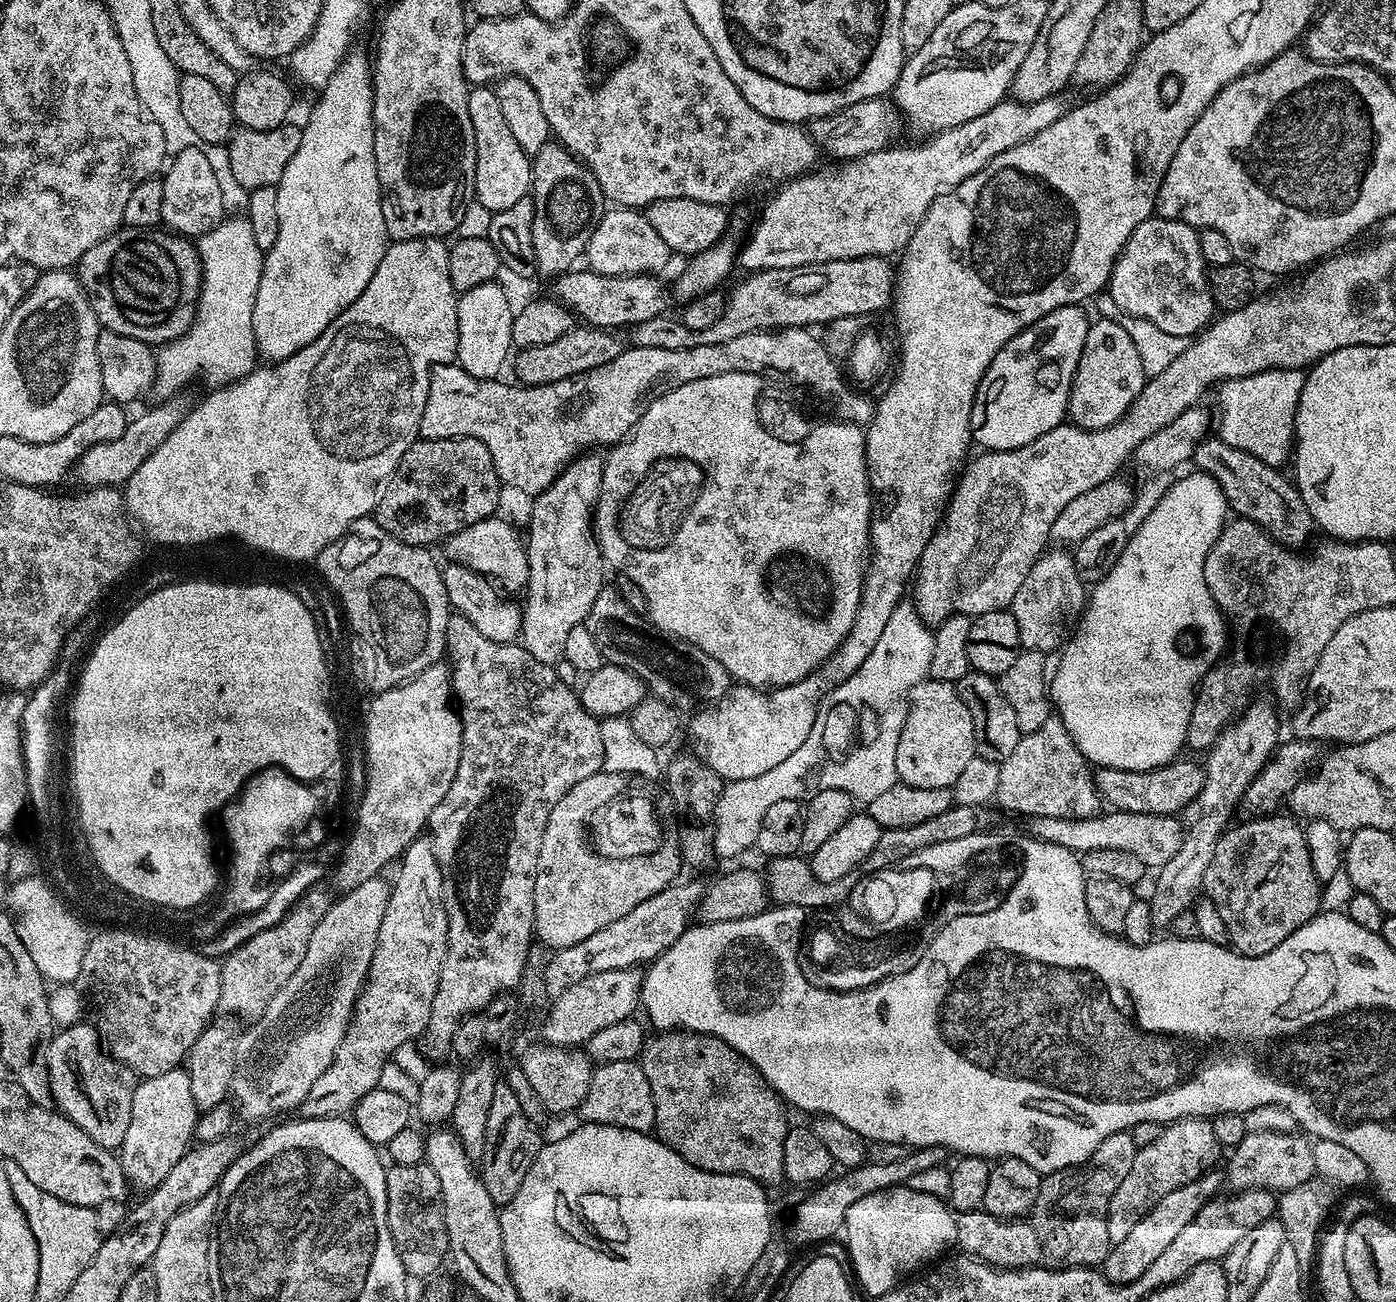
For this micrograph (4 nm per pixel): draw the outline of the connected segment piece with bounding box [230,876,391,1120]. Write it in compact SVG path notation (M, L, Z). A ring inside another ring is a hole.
M375 876L362 882L362 886L354 886L354 890L333 899L330 910L326 910L322 922L318 922L310 938L310 946L306 946L306 958L302 958L302 966L298 966L298 970L290 974L286 986L274 994L270 1006L266 1006L266 1010L249 1023L252 1025L245 1032L243 1029L239 1033L236 1041L236 1073L230 1093L239 1115L241 1112L248 1120L268 1120L271 1116L292 1112L295 1108L297 1111L310 1094L314 1082L318 1082L318 1078L322 1078L324 1071L336 1060L336 1051L356 1010L356 999L368 980L379 927L382 926L390 896L389 881Z

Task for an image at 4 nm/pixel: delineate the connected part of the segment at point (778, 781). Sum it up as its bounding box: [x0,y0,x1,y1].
[714,602,934,857]

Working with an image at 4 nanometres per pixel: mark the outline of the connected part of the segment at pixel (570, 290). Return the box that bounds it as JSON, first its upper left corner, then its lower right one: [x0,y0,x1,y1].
[551,268,670,330]

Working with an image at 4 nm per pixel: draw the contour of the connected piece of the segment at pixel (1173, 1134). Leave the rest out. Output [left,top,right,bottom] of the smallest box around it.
[1106,1116,1222,1245]

